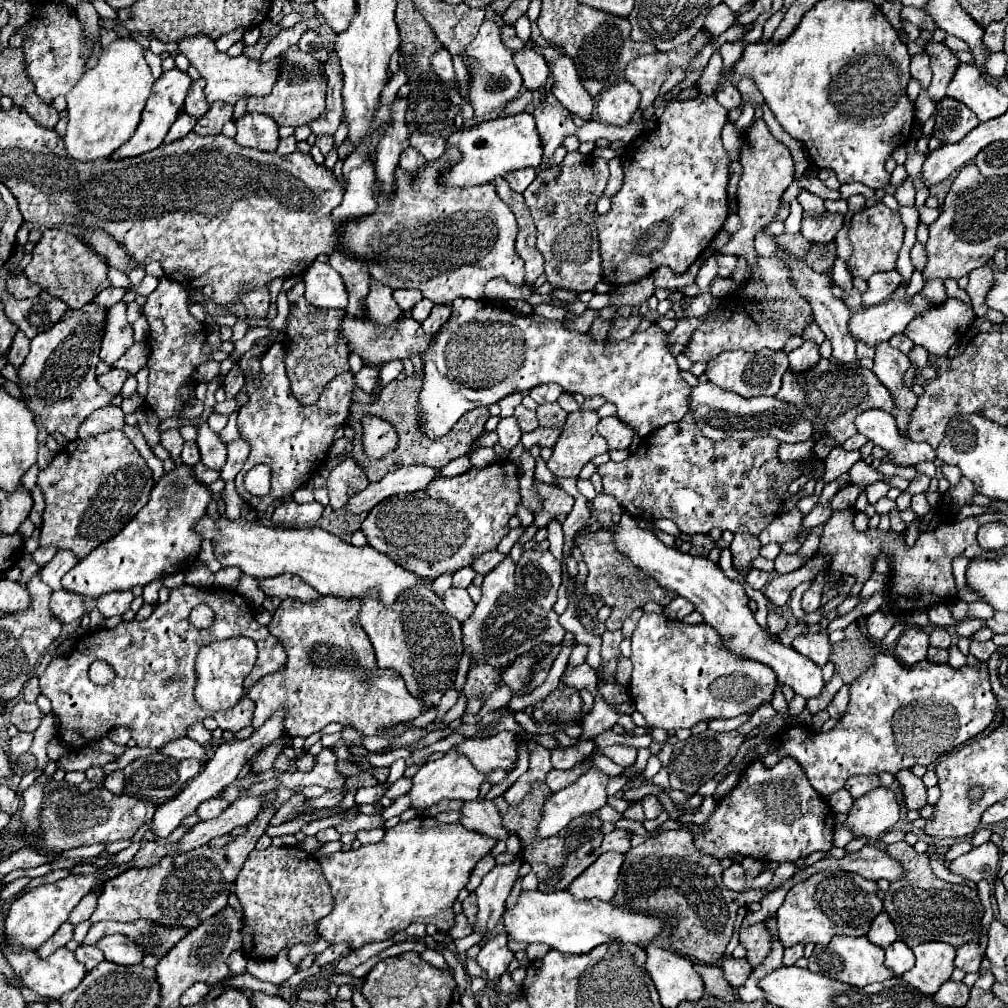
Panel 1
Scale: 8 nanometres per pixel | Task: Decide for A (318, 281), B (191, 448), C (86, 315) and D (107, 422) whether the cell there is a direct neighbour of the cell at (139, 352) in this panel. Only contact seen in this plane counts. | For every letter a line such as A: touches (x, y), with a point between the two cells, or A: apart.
A: apart
B: apart
C: apart
D: apart

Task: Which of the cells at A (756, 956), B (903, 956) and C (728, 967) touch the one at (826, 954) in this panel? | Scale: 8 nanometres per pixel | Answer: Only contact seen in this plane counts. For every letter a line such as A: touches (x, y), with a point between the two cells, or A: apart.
A: apart
B: touches (887, 966)
C: apart

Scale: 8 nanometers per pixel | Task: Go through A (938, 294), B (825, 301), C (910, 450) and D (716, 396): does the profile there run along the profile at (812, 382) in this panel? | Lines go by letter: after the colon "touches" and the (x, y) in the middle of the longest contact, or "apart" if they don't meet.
A: apart
B: touches (843, 363)
C: touches (866, 410)
D: touches (797, 408)

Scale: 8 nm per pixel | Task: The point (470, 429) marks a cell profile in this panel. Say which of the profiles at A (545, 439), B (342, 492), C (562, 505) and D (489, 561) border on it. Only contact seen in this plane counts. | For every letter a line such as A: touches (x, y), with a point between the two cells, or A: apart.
A: apart
B: touches (361, 467)
C: apart
D: apart

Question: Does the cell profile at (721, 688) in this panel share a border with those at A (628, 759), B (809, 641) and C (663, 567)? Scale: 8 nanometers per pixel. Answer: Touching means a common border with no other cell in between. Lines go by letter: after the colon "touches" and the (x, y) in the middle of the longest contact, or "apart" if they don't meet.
A: apart
B: apart
C: touches (738, 656)

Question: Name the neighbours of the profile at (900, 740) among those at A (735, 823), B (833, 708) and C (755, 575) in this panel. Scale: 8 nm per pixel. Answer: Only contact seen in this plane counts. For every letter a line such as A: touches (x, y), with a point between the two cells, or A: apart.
A: touches (801, 768)
B: touches (847, 703)
C: apart

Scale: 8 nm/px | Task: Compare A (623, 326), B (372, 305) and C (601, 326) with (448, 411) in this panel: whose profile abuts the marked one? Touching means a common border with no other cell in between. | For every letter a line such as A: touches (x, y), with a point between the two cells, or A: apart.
A: touches (620, 340)
B: touches (382, 324)
C: touches (594, 339)

